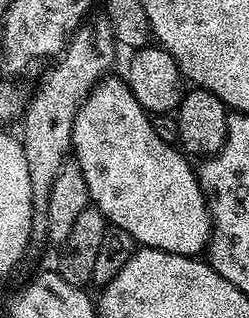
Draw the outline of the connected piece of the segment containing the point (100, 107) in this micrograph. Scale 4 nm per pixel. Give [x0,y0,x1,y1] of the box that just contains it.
[71,75,213,257]

